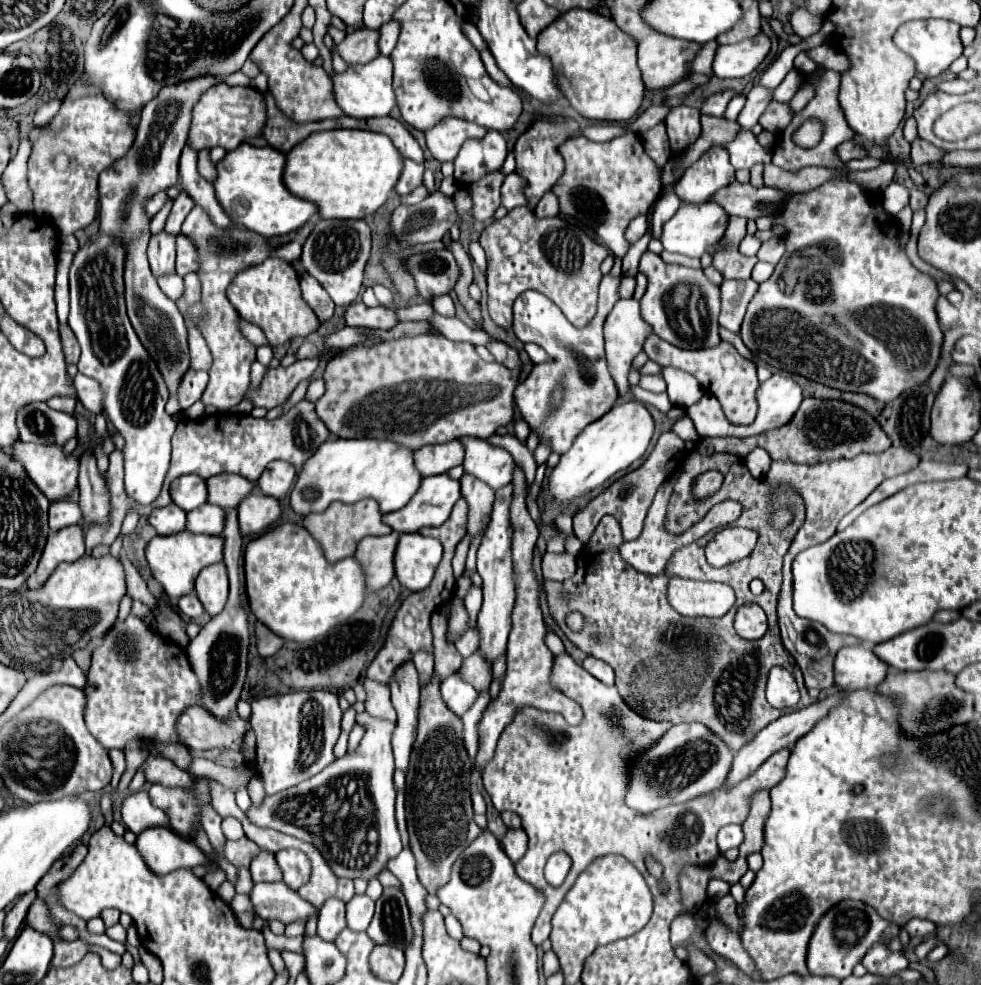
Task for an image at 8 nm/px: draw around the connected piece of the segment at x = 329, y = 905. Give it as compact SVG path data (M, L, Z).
M330 897L318 911L318 937L334 941L336 935L346 927L346 903Z

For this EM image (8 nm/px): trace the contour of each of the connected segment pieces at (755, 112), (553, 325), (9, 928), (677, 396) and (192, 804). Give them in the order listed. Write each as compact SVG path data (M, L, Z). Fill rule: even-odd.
M754 85L746 95L746 105L738 115L738 125L742 129L752 129L758 123L758 117L764 113L766 103L772 99L772 93L760 85Z
M606 273L600 283L598 297L598 313L592 319L590 327L574 327L568 323L564 313L542 293L526 291L514 303L514 335L522 343L536 343L548 353L548 361L534 365L528 379L516 387L514 399L516 405L530 425L530 429L538 435L540 443L546 443L554 453L566 453L576 439L576 435L592 421L604 417L616 403L618 391L606 367L604 357L604 339L602 325L606 315L612 311L614 303L620 299L618 295L620 279ZM560 389L562 401L558 405L550 405L550 395Z
M36 891L26 893L26 895L22 895L22 897L14 903L14 907L8 911L6 921L4 921L4 935L6 935L8 939L14 939L14 937L18 935L18 931L20 931L24 919L26 919L26 913L28 913L30 905L34 903L34 899L36 899Z
M664 367L662 375L668 383L668 397L674 405L690 407L702 399L704 389L700 387L700 383L696 383L696 379L692 379L692 375L684 371L674 371L674 367Z
M206 777L194 779L192 789L164 787L154 783L148 793L152 805L160 807L168 815L170 829L176 835L196 839L198 829L202 829L202 805L210 803L210 785Z

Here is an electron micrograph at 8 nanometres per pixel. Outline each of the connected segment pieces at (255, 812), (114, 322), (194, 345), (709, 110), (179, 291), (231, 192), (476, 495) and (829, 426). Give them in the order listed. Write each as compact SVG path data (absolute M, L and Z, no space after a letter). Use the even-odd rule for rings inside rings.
M368 713L356 715L356 721L366 725L366 733L356 751L348 751L344 757L330 763L312 779L306 779L292 789L266 797L260 807L250 807L246 815L258 827L270 827L282 833L290 833L288 829L300 829L300 835L314 835L314 839L318 839L322 857L338 877L372 879L386 867L390 859L394 859L402 851L402 841L394 819L394 761L390 747L390 735L394 725L390 721L370 717Z
M96 235L74 255L70 267L70 315L72 327L82 357L78 371L96 379L106 391L104 411L116 431L124 437L124 485L126 493L142 505L150 505L160 495L162 483L170 467L170 439L178 427L164 411L168 401L168 387L156 367L152 355L140 343L136 331L126 319L124 307L124 249L116 239Z
M193 325L188 326L188 347L190 367L195 370L208 371L212 365L212 354L200 330Z
M720 91L704 99L704 105L700 109L702 115L712 115L712 117L724 117L728 101L734 97L734 91Z
M168 275L166 279L158 279L160 287L172 287L172 301L178 301L184 295L184 279L180 275Z
M242 143L238 149L226 153L226 157L216 165L218 169L218 179L214 183L216 197L224 207L226 215L236 225L242 225L264 237L276 237L300 229L310 217L318 213L316 203L300 199L286 189L284 165L286 165L284 153L276 151L270 145L254 147L248 143Z
M464 473L460 479L462 483L462 497L468 503L468 535L474 539L476 535L486 531L488 519L492 515L492 505L494 505L494 491L490 487L484 487L478 479L472 479L470 475Z
M808 397L802 401L800 409L792 417L790 423L764 431L756 437L716 437L716 439L700 439L696 449L704 455L712 453L732 453L746 457L754 447L762 447L770 453L772 459L792 459L796 463L822 463L832 459L852 459L860 453L882 453L888 447L892 447L890 437L880 427L880 423L864 409L836 399L816 399Z

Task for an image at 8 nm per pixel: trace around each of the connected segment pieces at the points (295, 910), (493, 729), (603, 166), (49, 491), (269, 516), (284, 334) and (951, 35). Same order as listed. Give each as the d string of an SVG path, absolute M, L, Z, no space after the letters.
M254 883L250 901L256 915L265 920L279 920L285 925L294 921L307 923L308 917L316 913L310 903L304 903L296 891L288 889L286 883Z
M514 463L514 479L512 479L514 495L512 495L512 505L510 505L510 525L514 529L512 533L512 569L514 569L514 587L516 587L516 603L512 609L512 631L508 637L508 651L506 651L506 675L502 679L502 687L496 699L490 701L486 707L480 723L478 723L478 737L480 737L480 749L476 755L476 767L480 769L484 761L488 761L494 755L496 741L500 733L504 731L506 725L512 723L514 715L522 707L536 707L542 711L560 711L568 723L572 725L580 715L580 707L572 703L566 695L554 689L550 675L552 675L552 661L554 655L546 647L544 639L548 629L544 627L542 621L542 611L540 611L540 585L536 581L536 573L532 569L532 549L538 539L538 529L534 521L528 515L526 509L526 477L524 471L518 463Z
M626 133L606 143L594 143L582 135L570 137L560 145L560 153L566 171L552 187L560 201L560 215L580 229L594 231L604 247L616 257L624 257L630 247L624 239L624 229L632 217L646 213L656 201L662 191L660 169L644 153L642 141L636 133Z
M18 441L12 455L24 463L30 479L36 481L50 501L70 497L78 487L78 459L64 455L62 447L40 447Z
M252 493L244 503L238 507L238 521L240 521L240 533L244 537L258 537L262 535L270 525L274 525L282 515L282 507L278 499L272 499L262 493Z
M266 259L264 263L242 269L228 287L228 299L242 319L258 325L272 347L282 345L294 337L308 337L320 327L316 313L300 297L296 271L290 263L280 259Z
M926 19L926 21L908 21L904 25L900 25L900 29L894 35L894 43L900 51L904 51L906 55L910 55L916 63L916 69L920 73L924 73L928 79L938 77L940 73L944 73L950 63L954 59L958 59L962 55L962 43L958 37L960 27L952 21L944 21L944 19Z

